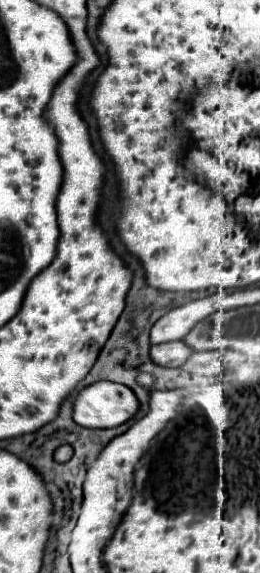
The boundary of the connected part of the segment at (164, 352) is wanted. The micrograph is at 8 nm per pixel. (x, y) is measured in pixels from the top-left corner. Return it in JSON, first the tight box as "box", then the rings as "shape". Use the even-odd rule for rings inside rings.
{"box":[150,340,192,366],"shape":[[[182,340],[178,342],[168,342],[168,344],[156,344],[150,346],[150,360],[158,366],[182,366],[182,362],[186,362],[186,356],[192,350],[186,350],[186,344]]]}

